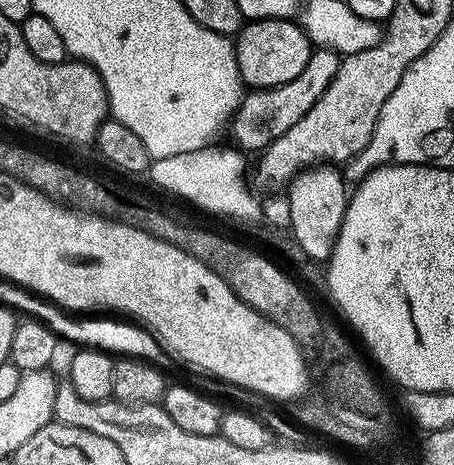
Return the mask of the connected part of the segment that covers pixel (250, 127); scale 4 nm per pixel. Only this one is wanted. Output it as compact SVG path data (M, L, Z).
M315 48L312 49L309 64L305 64L301 76L289 80L289 84L275 86L272 90L251 90L240 102L235 117L229 123L229 131L231 130L232 136L235 137L234 145L243 152L262 152L278 138L285 136L285 132L289 132L289 128L293 128L293 124L297 124L297 120L301 120L301 116L305 116L309 108L317 104L317 100L321 100L325 88L333 84L340 61L340 55L335 51Z

